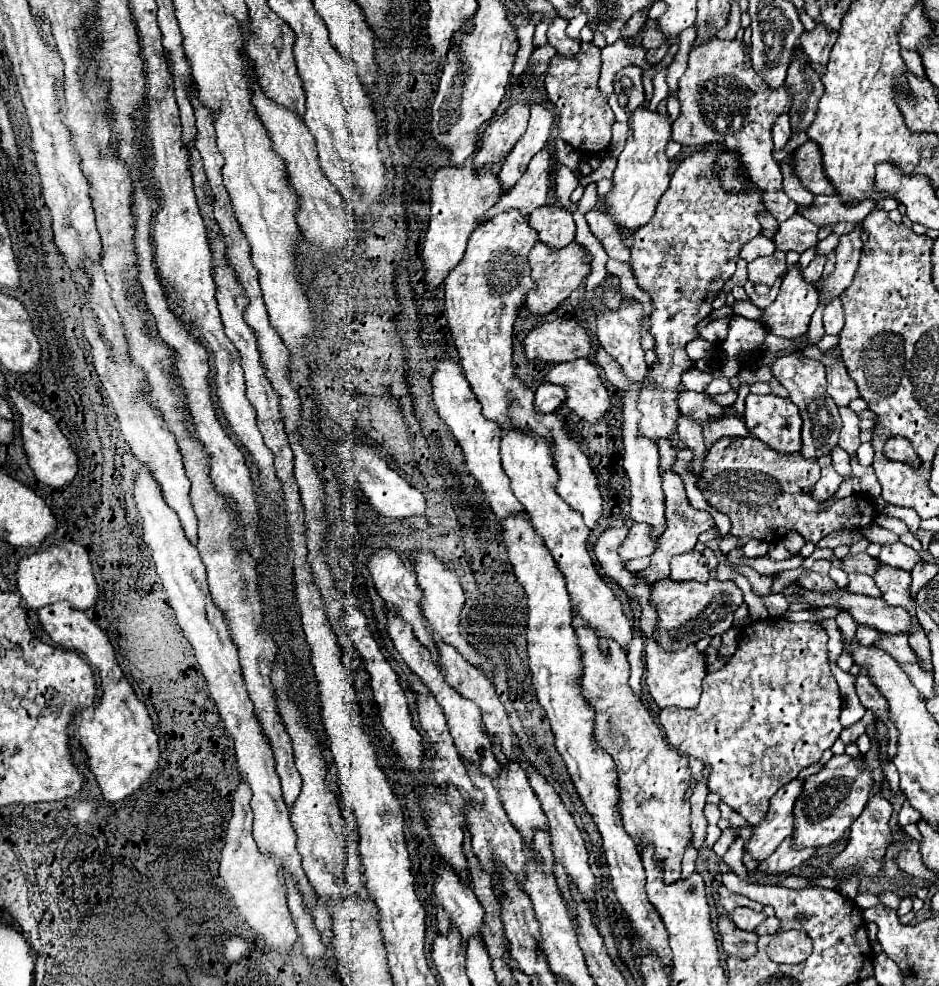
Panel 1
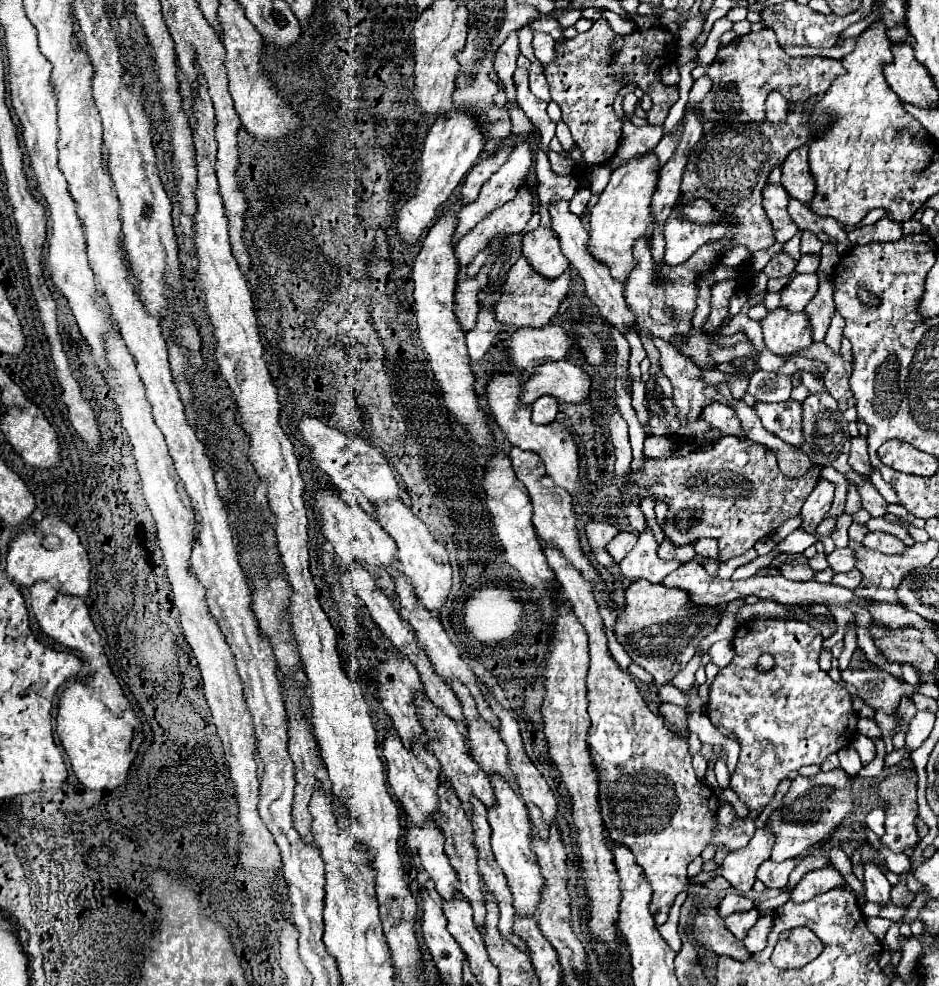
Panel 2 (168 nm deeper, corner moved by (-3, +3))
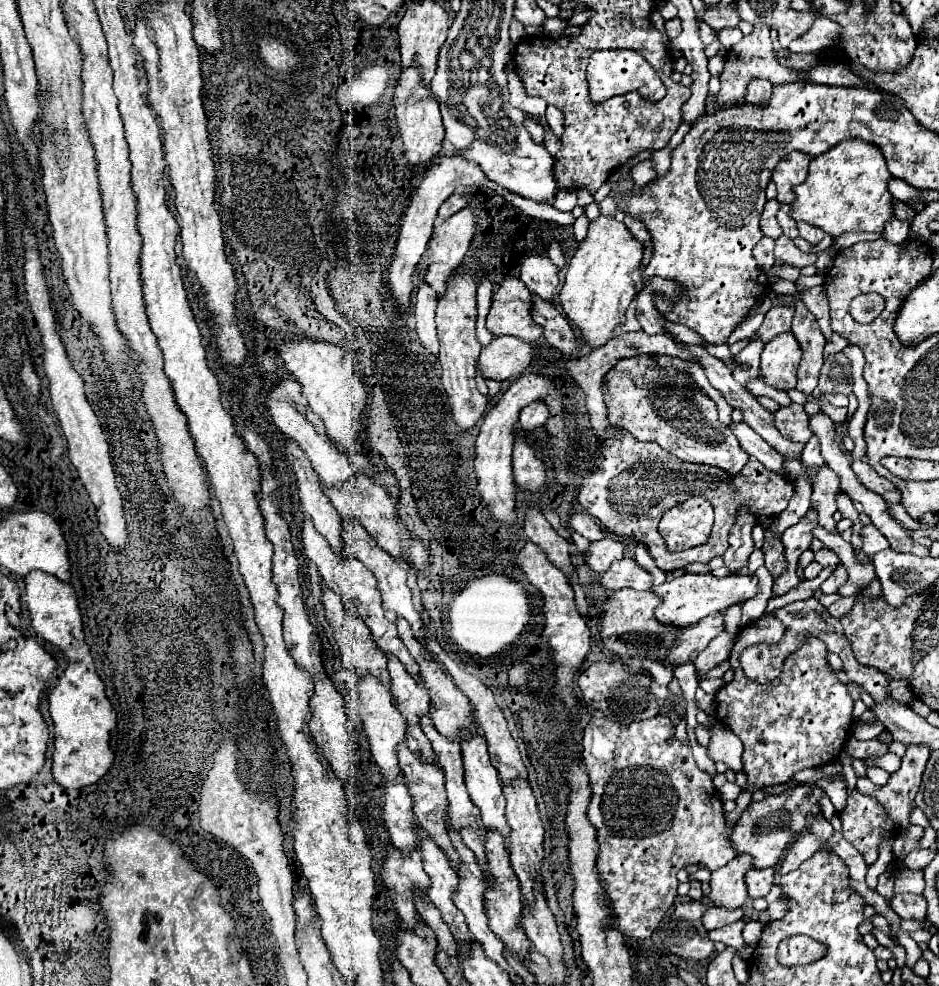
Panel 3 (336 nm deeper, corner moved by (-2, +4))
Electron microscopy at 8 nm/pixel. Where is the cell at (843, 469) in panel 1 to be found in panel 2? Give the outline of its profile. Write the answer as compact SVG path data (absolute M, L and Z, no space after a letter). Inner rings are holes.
M848 481L848 495L846 495L846 513L856 513L858 509L862 509L862 501L858 497L858 487L854 487L852 481Z

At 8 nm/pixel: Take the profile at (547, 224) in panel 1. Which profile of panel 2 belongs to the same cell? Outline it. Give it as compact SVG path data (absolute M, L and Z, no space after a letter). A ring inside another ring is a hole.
M538 227L524 235L522 253L526 253L530 265L544 277L558 277L568 267L568 259L560 251L560 241L548 227Z

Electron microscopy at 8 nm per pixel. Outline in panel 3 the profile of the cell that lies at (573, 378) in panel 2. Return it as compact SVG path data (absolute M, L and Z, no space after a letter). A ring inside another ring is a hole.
M527 372L521 378L517 378L515 382L511 382L511 386L505 390L505 394L499 398L499 402L487 412L487 416L483 418L481 426L479 426L479 436L475 440L475 472L477 472L477 490L483 498L483 502L487 504L489 512L501 520L503 524L513 528L513 520L515 520L515 480L513 480L513 468L511 468L511 448L513 448L513 430L519 418L519 412L525 404L535 402L543 396L547 396L549 392L555 390L555 384L551 378L543 376L543 374L533 374Z

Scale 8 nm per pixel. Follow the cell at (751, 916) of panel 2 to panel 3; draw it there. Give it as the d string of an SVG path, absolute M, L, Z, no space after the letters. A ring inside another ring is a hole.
M745 920L727 924L727 926L723 926L723 928L717 928L717 930L709 932L709 940L713 940L713 942L723 942L725 946L733 946L735 950L743 950L743 946L745 946L743 936L741 936L743 926L745 926Z

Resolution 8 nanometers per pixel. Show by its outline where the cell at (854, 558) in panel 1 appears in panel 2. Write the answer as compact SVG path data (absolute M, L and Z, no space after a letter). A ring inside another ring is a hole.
M850 547L846 549L834 549L834 553L826 555L828 563L830 563L830 569L834 569L836 573L842 573L842 571L850 571L854 569L854 551Z

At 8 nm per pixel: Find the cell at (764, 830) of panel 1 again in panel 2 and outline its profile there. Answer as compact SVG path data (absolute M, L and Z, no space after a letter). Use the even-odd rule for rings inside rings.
M756 829L750 843L724 859L724 877L736 887L740 895L748 893L756 881L756 869L770 859L770 845L774 843L774 833L770 829Z

